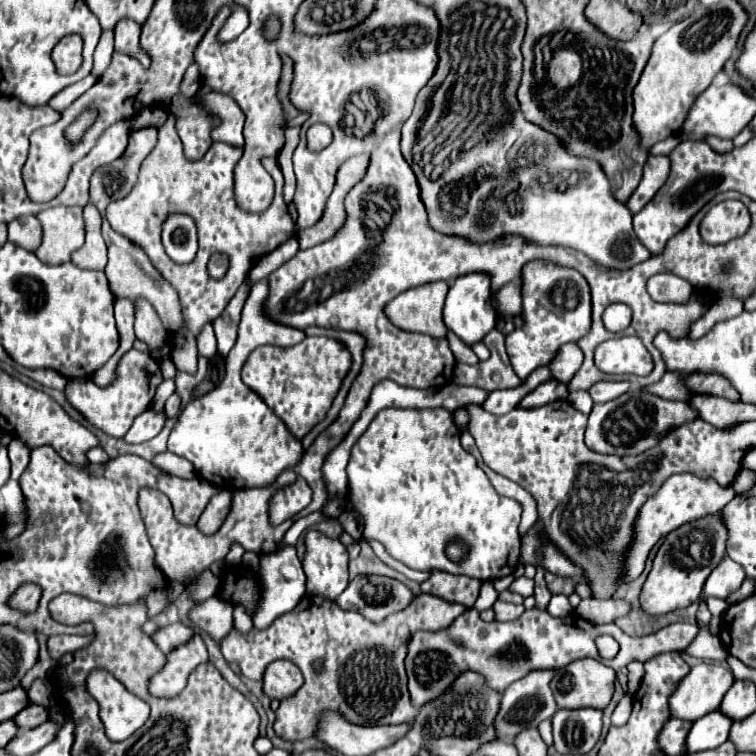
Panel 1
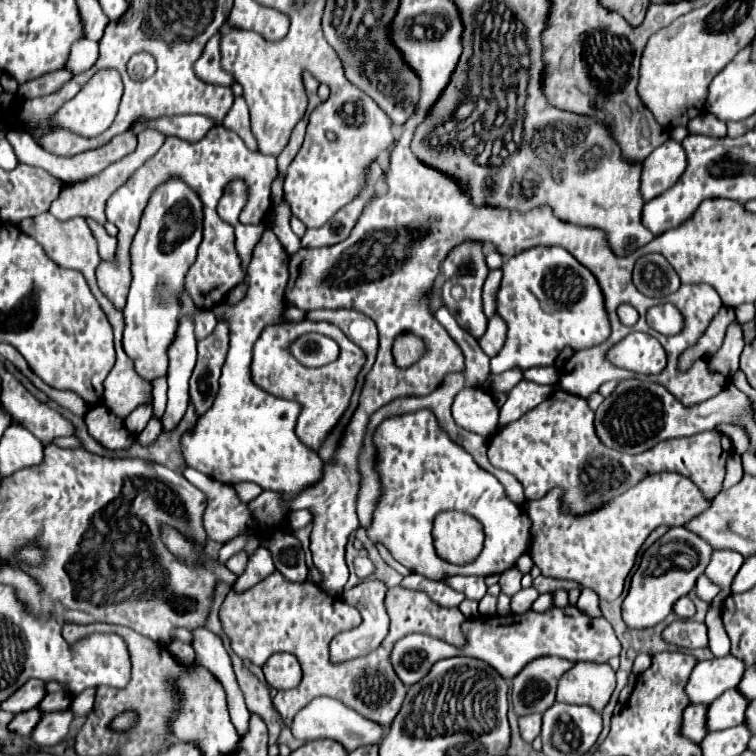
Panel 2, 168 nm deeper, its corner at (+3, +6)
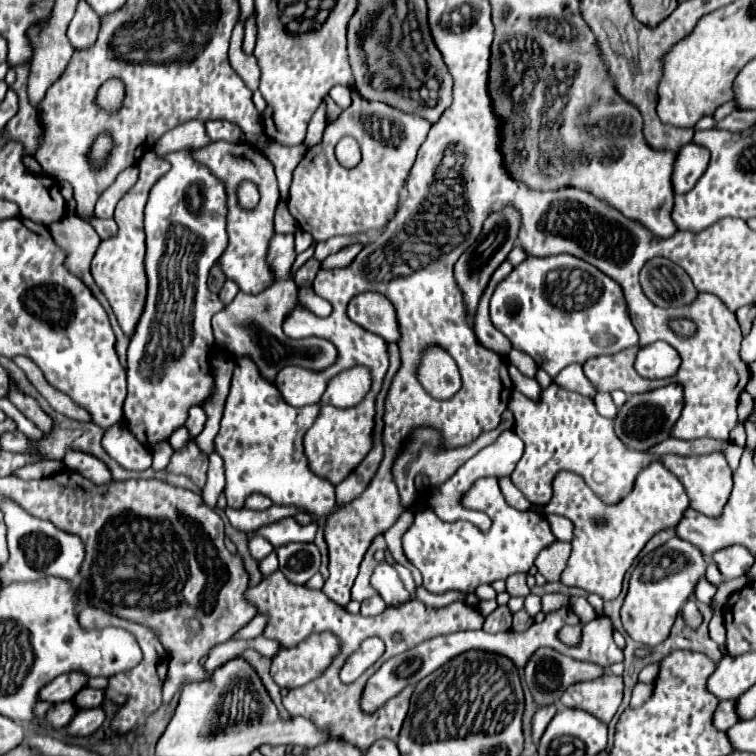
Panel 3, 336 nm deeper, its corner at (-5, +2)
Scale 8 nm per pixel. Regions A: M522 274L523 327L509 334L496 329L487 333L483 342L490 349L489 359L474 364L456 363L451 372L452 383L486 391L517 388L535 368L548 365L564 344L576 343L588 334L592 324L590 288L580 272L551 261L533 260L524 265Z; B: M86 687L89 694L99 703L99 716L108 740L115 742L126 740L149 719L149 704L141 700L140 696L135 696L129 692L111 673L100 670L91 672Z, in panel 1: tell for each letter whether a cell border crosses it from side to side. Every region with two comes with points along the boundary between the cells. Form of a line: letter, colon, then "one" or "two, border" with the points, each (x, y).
A: two, border (506, 334), (504, 346), (508, 360), (514, 373), (524, 380)
B: one

